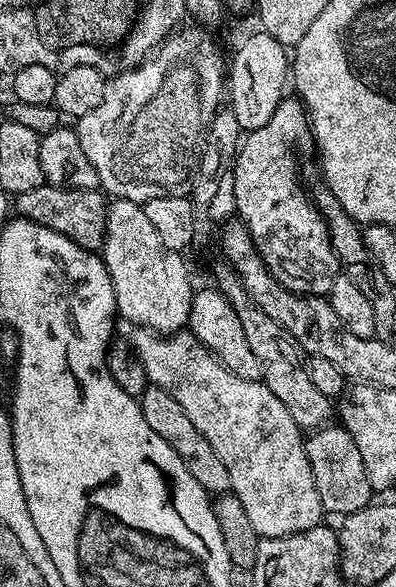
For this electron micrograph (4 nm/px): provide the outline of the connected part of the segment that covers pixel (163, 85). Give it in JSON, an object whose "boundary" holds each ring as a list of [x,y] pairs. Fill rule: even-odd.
{"boundary":[[[190,26],[168,35],[153,54],[138,65],[108,78],[101,105],[78,116],[74,124],[81,149],[85,149],[89,165],[97,169],[99,187],[108,196],[142,205],[158,195],[187,195],[190,192],[207,128],[221,106],[219,98],[225,95],[225,55],[223,59],[218,45],[210,43],[198,26]]]}

